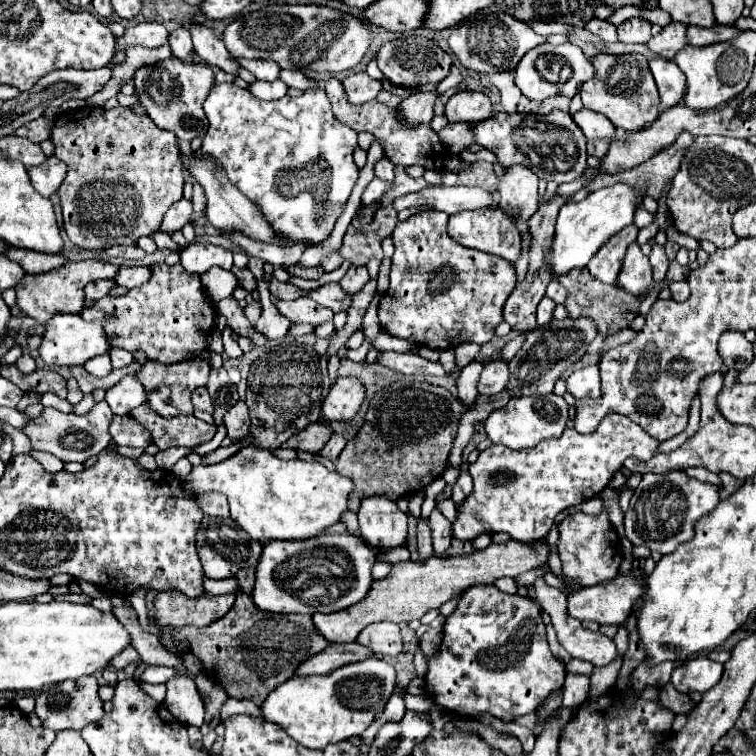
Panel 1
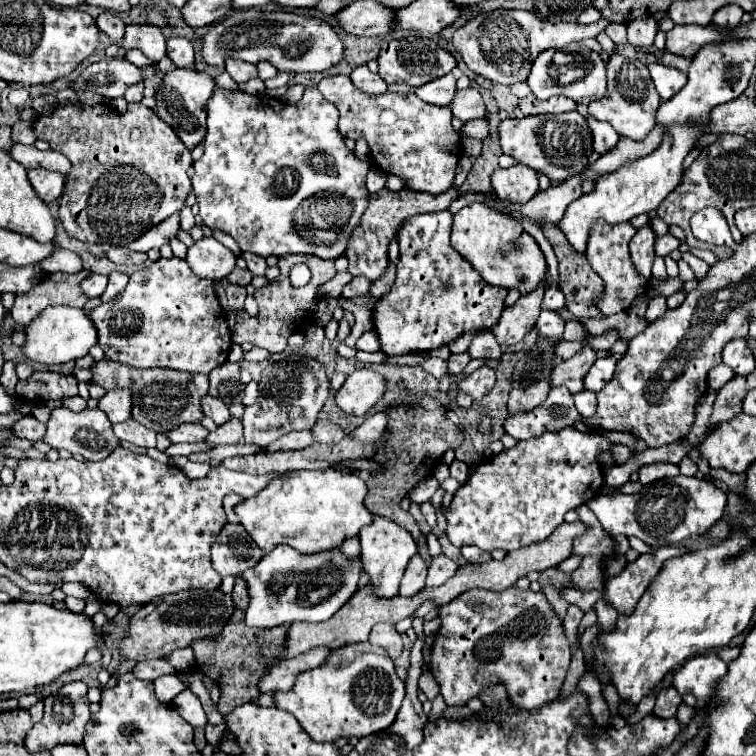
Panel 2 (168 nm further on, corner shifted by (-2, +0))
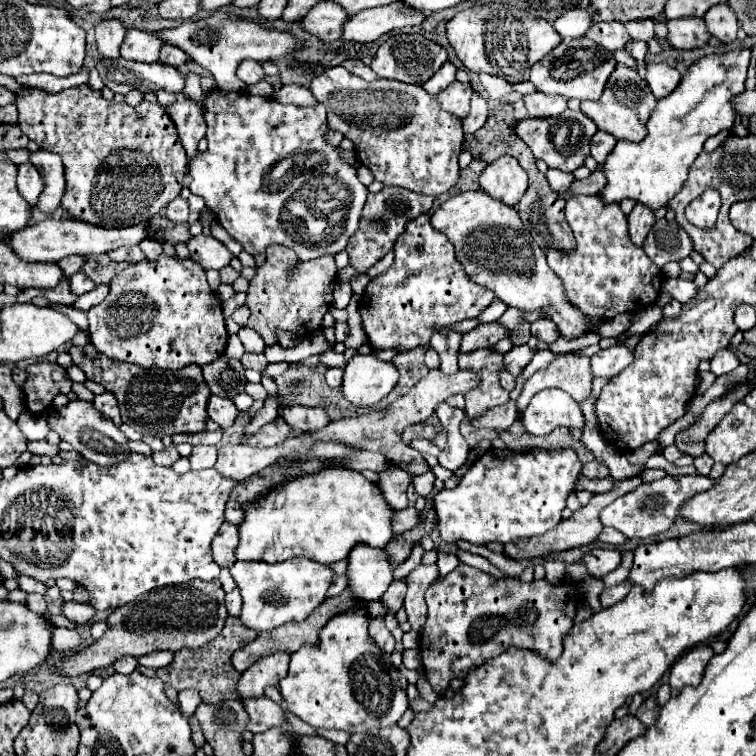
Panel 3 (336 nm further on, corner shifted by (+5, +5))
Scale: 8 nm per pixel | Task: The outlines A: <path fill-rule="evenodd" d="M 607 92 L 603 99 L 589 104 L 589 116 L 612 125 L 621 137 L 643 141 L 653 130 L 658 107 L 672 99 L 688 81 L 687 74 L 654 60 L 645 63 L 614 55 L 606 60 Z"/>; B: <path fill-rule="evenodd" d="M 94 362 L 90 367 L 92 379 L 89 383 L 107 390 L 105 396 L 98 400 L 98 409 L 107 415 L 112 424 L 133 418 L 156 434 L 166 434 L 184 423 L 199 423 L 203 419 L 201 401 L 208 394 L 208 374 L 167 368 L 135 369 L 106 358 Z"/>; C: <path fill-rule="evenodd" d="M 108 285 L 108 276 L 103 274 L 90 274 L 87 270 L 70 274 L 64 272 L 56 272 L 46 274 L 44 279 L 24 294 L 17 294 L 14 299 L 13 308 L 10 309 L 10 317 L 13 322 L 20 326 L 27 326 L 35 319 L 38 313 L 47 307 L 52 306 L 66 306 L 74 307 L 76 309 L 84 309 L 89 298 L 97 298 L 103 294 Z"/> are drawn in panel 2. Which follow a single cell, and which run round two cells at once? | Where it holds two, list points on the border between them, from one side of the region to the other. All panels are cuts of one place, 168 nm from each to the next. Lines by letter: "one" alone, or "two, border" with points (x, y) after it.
A: two, border (648, 63), (648, 73), (662, 101)
B: two, border (107, 390), (125, 387), (130, 391), (130, 413), (132, 417)
C: two, border (90, 274), (79, 284), (80, 290), (88, 298)

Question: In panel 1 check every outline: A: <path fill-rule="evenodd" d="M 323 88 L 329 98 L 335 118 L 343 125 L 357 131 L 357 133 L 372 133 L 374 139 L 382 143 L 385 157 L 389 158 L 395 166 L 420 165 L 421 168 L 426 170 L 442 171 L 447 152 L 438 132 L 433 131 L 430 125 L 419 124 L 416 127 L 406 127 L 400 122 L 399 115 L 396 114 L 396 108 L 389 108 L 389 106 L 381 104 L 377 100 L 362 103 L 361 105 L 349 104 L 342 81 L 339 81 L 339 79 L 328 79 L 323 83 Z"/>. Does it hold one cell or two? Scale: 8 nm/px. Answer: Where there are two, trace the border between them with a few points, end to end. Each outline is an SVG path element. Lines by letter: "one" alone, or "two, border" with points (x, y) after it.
A: one

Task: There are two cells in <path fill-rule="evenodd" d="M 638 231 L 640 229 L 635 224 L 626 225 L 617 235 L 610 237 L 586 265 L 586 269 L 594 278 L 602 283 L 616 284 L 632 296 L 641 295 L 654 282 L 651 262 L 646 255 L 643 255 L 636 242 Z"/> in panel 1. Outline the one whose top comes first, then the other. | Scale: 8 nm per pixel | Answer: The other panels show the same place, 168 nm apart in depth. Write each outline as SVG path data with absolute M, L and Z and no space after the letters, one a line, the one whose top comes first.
M635 224L626 225L617 235L610 237L586 265L589 273L602 283L616 284L627 248L636 242L638 231L640 229Z
M637 242L629 244L616 279L616 285L632 296L641 295L654 282L651 262L641 251Z

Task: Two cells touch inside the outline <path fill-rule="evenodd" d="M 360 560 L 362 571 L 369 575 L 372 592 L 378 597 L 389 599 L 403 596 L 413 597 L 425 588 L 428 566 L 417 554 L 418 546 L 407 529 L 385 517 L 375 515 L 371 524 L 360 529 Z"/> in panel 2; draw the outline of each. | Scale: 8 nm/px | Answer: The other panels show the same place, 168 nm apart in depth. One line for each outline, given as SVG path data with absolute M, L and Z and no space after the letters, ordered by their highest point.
M375 515L371 524L360 529L360 560L362 571L369 575L372 592L378 597L389 599L398 596L400 583L411 558L417 554L418 546L407 529L385 517Z
M414 555L409 561L400 583L398 596L413 597L425 588L428 566L419 555Z

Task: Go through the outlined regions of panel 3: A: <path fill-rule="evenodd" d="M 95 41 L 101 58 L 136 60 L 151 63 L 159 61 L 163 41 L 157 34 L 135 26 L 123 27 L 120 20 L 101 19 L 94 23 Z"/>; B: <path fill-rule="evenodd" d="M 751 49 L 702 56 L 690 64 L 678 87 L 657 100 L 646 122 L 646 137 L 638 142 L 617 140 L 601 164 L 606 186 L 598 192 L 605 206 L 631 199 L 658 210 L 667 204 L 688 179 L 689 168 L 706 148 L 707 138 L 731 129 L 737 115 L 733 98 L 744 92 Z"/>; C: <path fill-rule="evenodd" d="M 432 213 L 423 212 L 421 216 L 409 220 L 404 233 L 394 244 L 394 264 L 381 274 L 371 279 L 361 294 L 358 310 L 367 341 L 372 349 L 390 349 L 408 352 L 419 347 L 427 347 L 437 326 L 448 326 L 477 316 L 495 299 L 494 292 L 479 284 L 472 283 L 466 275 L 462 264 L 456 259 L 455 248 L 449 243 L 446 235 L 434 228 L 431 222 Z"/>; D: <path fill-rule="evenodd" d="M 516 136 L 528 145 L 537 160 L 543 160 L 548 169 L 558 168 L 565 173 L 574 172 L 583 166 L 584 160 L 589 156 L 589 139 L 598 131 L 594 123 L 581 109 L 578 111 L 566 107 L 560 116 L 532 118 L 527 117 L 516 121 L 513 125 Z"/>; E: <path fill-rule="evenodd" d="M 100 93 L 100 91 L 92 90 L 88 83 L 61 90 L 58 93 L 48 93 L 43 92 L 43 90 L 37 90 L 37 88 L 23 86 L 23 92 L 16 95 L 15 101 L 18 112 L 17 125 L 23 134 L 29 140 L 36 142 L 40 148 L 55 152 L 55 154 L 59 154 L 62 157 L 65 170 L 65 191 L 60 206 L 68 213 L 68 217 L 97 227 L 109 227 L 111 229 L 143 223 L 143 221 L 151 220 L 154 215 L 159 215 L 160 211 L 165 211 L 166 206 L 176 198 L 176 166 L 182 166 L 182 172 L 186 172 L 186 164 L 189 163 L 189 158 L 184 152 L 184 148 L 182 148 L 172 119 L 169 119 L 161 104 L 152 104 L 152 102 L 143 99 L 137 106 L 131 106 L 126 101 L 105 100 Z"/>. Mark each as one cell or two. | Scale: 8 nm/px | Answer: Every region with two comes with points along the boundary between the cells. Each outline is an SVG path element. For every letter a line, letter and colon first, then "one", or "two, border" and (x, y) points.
A: two, border (125, 27), (118, 49), (120, 56)
B: one
C: one
D: one
E: one

